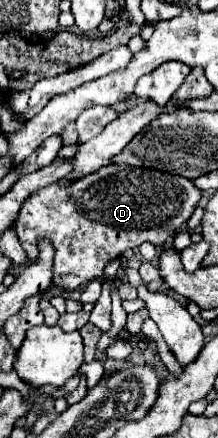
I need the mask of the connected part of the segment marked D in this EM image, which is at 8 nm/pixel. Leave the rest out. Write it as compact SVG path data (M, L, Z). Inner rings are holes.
M108 165L68 187L50 183L32 193L18 213L16 233L28 259L36 259L38 237L52 239L56 249L54 283L72 291L82 289L92 279L100 279L106 263L126 249L136 249L144 241L156 247L164 245L170 235L184 227L200 197L202 191L190 179L156 169Z

